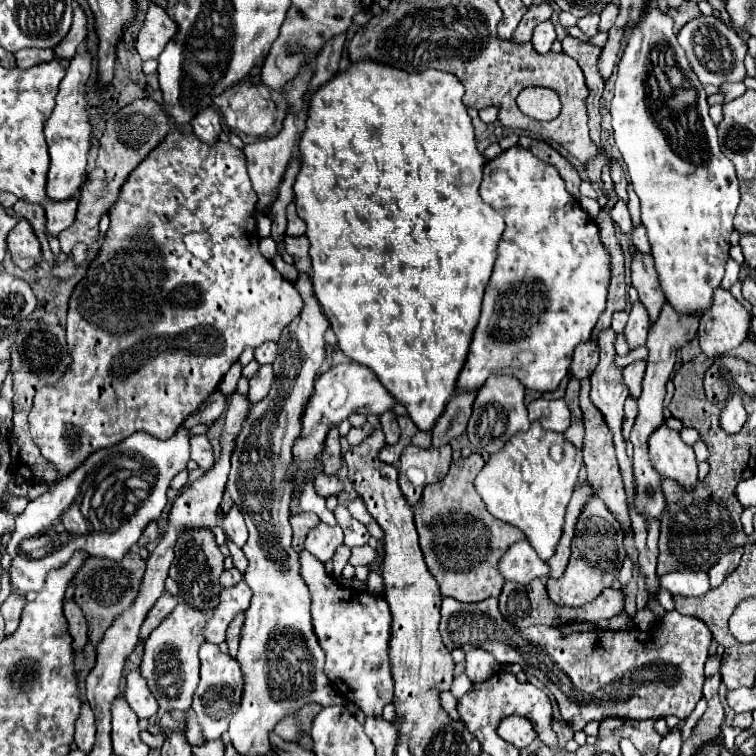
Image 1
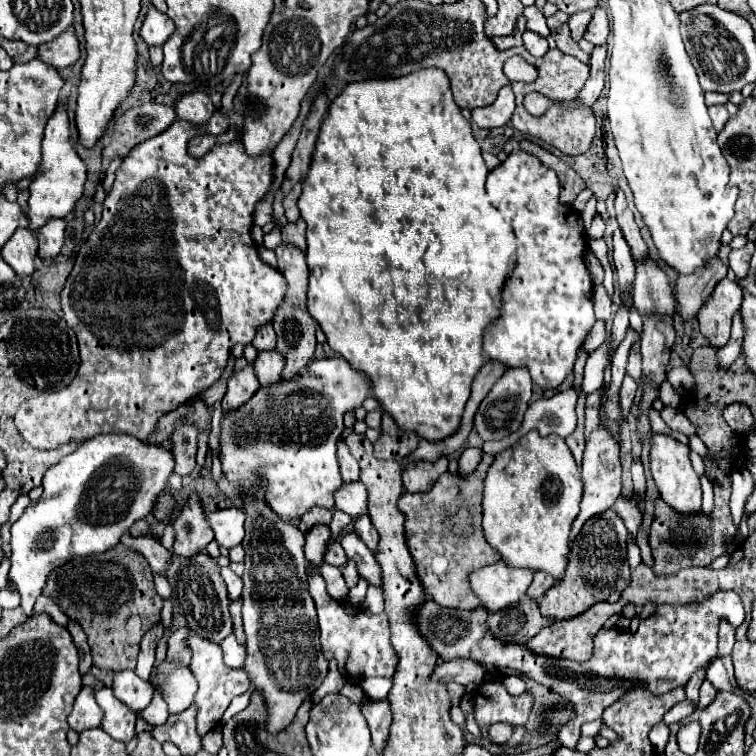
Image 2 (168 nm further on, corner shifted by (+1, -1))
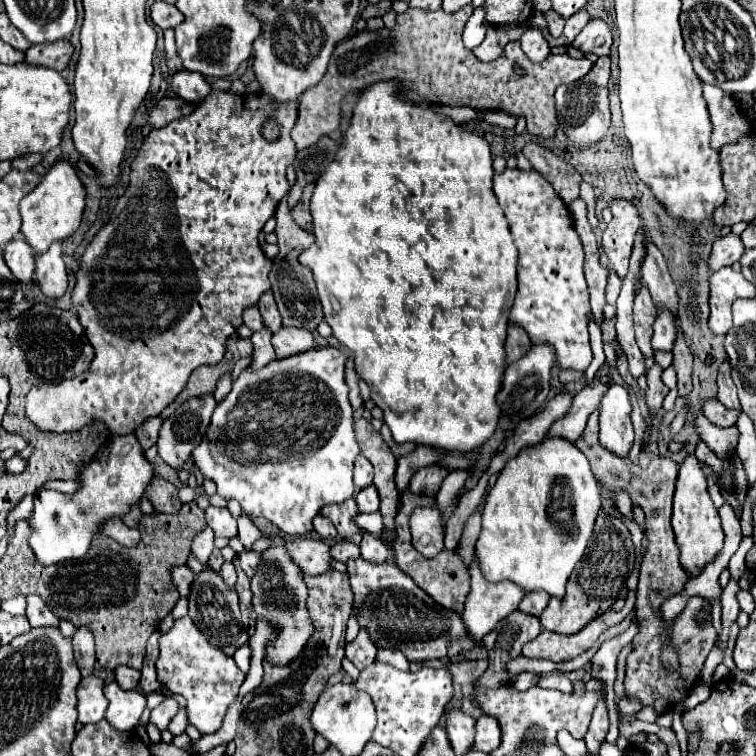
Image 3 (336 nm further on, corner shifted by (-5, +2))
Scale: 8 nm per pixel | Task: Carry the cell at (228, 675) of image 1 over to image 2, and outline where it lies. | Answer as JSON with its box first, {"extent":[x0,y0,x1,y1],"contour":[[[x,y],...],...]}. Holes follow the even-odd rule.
{"extent":[187,636,249,736],"contour":[[[193,636],[191,640],[187,640],[187,644],[191,646],[193,650],[193,658],[191,658],[191,672],[195,674],[197,682],[199,682],[199,690],[195,694],[195,704],[199,706],[199,714],[197,714],[197,732],[199,736],[207,734],[209,730],[217,728],[219,726],[219,720],[221,716],[225,714],[225,710],[229,708],[231,700],[243,692],[249,690],[249,680],[247,680],[247,674],[243,670],[237,670],[237,668],[229,668],[225,662],[223,662],[223,656],[221,656],[221,646],[211,642],[211,640],[205,640],[201,636]]]}

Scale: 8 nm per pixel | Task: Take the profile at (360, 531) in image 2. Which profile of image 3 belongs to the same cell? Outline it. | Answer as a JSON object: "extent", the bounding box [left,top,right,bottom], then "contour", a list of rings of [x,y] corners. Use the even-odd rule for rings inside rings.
{"extent":[361,533,391,565],"contour":[[[365,533],[363,539],[361,539],[361,559],[379,565],[379,563],[391,561],[391,553],[389,553],[389,547],[381,541],[379,535]]]}

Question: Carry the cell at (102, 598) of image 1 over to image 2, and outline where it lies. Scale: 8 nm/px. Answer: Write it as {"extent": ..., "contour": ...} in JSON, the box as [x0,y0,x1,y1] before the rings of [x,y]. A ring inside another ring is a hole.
{"extent":[43,544,163,672],"contour":[[[123,544],[111,552],[75,558],[67,566],[55,568],[43,594],[59,604],[61,610],[87,632],[93,664],[113,672],[135,670],[139,640],[143,632],[159,620],[159,608],[163,604],[163,598],[155,592],[147,560]]]}

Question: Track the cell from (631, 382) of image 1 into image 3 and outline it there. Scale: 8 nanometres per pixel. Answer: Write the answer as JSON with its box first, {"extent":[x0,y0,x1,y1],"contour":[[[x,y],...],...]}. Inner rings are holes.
{"extent":[633,285,657,361],"contour":[[[643,285],[637,291],[635,297],[635,307],[633,307],[633,321],[635,321],[635,337],[637,337],[637,345],[641,349],[641,353],[645,355],[647,361],[653,359],[653,349],[649,345],[651,335],[653,335],[653,323],[657,319],[657,309],[651,301],[649,289]]]}

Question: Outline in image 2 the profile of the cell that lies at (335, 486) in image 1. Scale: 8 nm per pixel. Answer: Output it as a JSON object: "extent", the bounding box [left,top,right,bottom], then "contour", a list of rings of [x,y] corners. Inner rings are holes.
{"extent":[333,482,367,516],"contour":[[[345,482],[333,492],[335,508],[347,512],[349,516],[361,516],[367,512],[367,492],[361,482]]]}

